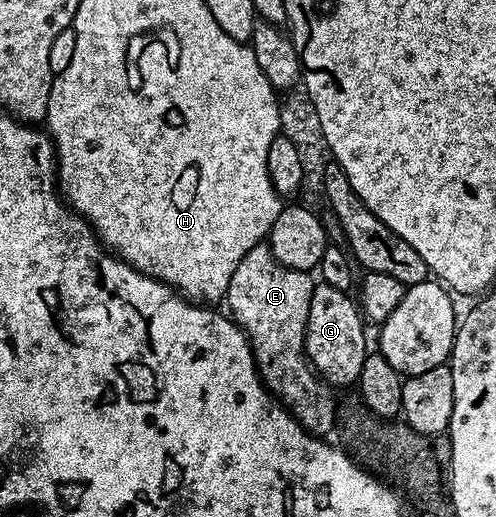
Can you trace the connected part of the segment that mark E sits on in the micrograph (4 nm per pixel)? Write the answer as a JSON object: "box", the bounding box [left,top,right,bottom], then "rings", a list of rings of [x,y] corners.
{"box":[224,242,339,437],"rings":[[[265,242],[257,243],[248,253],[244,253],[244,261],[236,265],[236,273],[232,273],[232,281],[226,290],[224,300],[228,305],[229,314],[235,323],[246,332],[250,342],[250,352],[254,355],[254,364],[258,366],[258,376],[271,395],[277,397],[282,406],[293,415],[296,422],[305,427],[311,435],[326,437],[335,430],[338,418],[339,400],[334,399],[335,388],[331,387],[313,367],[306,357],[306,326],[308,325],[308,309],[312,301],[316,283],[311,272],[288,269],[276,261],[269,246]]]}

